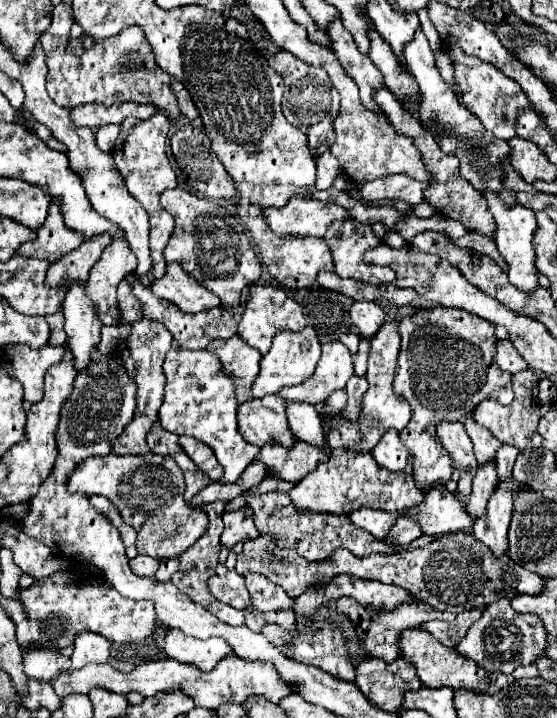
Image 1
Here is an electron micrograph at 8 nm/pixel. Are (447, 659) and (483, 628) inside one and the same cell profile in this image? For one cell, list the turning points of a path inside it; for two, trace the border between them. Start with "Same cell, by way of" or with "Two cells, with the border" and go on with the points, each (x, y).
Two cells, with the border (454, 648), (458, 655), (472, 660), (478, 667), (491, 674), (513, 675)

